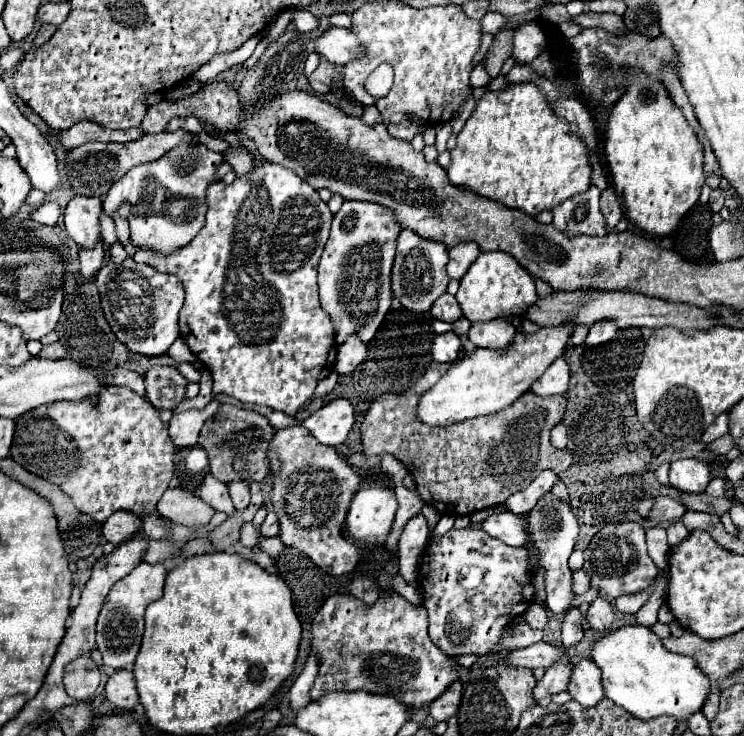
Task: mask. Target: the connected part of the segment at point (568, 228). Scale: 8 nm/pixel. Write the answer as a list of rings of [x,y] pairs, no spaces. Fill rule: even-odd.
[[[591,185],[589,191],[569,197],[567,201],[553,209],[553,225],[567,237],[607,235],[607,221],[603,219],[599,207],[599,195],[601,189]]]

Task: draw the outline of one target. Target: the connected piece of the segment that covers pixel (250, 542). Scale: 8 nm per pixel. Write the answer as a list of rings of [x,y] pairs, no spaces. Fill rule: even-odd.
[[[243,523],[243,527],[241,527],[241,539],[239,539],[239,541],[241,541],[245,547],[257,547],[259,539],[261,539],[261,535],[259,535],[259,531],[255,529],[255,523]]]

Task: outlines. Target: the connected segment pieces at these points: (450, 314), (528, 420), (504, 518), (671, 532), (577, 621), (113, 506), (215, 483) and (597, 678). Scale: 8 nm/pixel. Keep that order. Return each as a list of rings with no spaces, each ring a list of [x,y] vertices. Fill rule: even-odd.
[[[443,293],[443,295],[433,303],[433,307],[431,307],[431,315],[433,315],[435,319],[453,323],[453,321],[457,321],[463,313],[461,313],[461,307],[459,307],[455,295]]]
[[[431,363],[415,385],[403,393],[385,393],[377,397],[363,423],[361,443],[365,455],[395,455],[415,477],[421,499],[441,515],[467,515],[487,507],[503,505],[509,495],[527,487],[543,469],[565,471],[573,463],[573,453],[557,449],[549,441],[549,431],[565,413],[567,397],[539,397],[533,391],[523,393],[507,409],[465,419],[447,427],[431,427],[415,419],[419,395],[429,391],[453,363]]]
[[[511,511],[489,515],[481,523],[481,529],[511,547],[523,547],[525,543],[529,543],[529,535],[527,535],[527,527],[525,527],[523,517],[519,517]]]
[[[677,521],[677,523],[673,523],[673,525],[667,527],[667,539],[669,539],[671,547],[677,545],[677,543],[681,543],[687,535],[689,535],[689,529],[685,527],[683,521]]]
[[[573,607],[563,617],[563,645],[571,647],[583,639],[583,627],[581,627],[581,611]]]
[[[103,387],[99,401],[57,401],[51,405],[27,411],[17,419],[17,431],[11,447],[11,457],[33,475],[39,475],[59,485],[75,503],[81,513],[91,515],[103,523],[111,513],[125,509],[135,515],[155,511],[155,505],[167,489],[175,467],[173,467],[175,445],[167,433],[167,423],[157,417],[157,411],[147,403],[145,397],[133,393],[127,387]]]
[[[211,473],[203,475],[203,483],[199,485],[199,491],[195,491],[197,497],[201,497],[205,503],[209,503],[213,509],[217,511],[223,511],[227,513],[229,517],[235,515],[235,507],[229,499],[229,493],[227,493],[227,485],[221,483],[219,479],[215,479]]]
[[[581,659],[573,665],[571,683],[567,685],[567,693],[571,699],[581,703],[583,707],[593,707],[603,699],[601,687],[601,671],[595,667],[591,659]]]

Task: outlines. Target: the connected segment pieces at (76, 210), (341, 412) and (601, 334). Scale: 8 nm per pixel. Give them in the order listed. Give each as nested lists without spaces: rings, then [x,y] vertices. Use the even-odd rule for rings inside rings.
[[[73,195],[63,209],[65,229],[79,247],[93,247],[101,239],[99,213],[101,199],[81,195]]]
[[[335,399],[309,415],[303,425],[313,433],[319,443],[335,447],[347,439],[353,421],[355,417],[351,403],[347,399]]]
[[[601,319],[599,323],[593,323],[591,329],[589,329],[589,335],[587,335],[587,347],[595,347],[595,345],[601,345],[601,343],[607,343],[615,337],[617,333],[617,327],[615,327],[615,321],[613,319]]]

